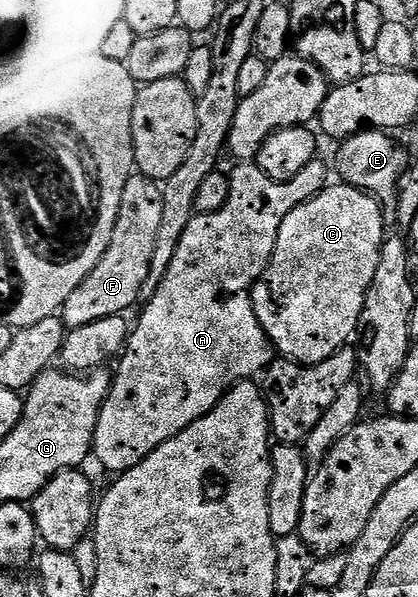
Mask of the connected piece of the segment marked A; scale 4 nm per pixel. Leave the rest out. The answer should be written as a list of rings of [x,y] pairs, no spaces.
[[[317,159],[306,163],[306,167],[302,167],[302,171],[298,171],[298,175],[294,175],[294,179],[289,181],[270,179],[255,163],[233,164],[234,167],[230,169],[228,179],[230,199],[226,199],[226,207],[209,213],[196,213],[191,223],[186,227],[186,231],[182,231],[182,243],[178,243],[178,251],[174,251],[174,259],[170,259],[170,271],[166,271],[166,279],[162,279],[162,283],[158,283],[158,291],[154,291],[154,299],[147,301],[143,306],[144,314],[137,321],[134,321],[134,328],[129,332],[127,342],[118,357],[120,366],[114,369],[112,386],[108,392],[108,397],[104,400],[102,411],[98,415],[98,427],[96,428],[96,439],[92,442],[92,453],[94,457],[100,460],[101,467],[109,469],[112,475],[125,473],[130,467],[142,463],[142,459],[146,459],[146,455],[150,455],[150,451],[154,451],[159,445],[166,443],[166,439],[174,439],[174,435],[186,431],[186,427],[190,427],[190,423],[202,419],[202,415],[209,413],[236,382],[255,378],[257,376],[255,373],[263,374],[272,364],[274,346],[269,341],[262,323],[258,323],[258,315],[254,315],[252,289],[256,286],[256,280],[266,271],[266,267],[274,255],[274,247],[278,243],[278,231],[282,227],[282,219],[286,219],[286,215],[290,215],[290,211],[294,211],[294,207],[317,197],[329,184],[328,169],[322,161]]]

